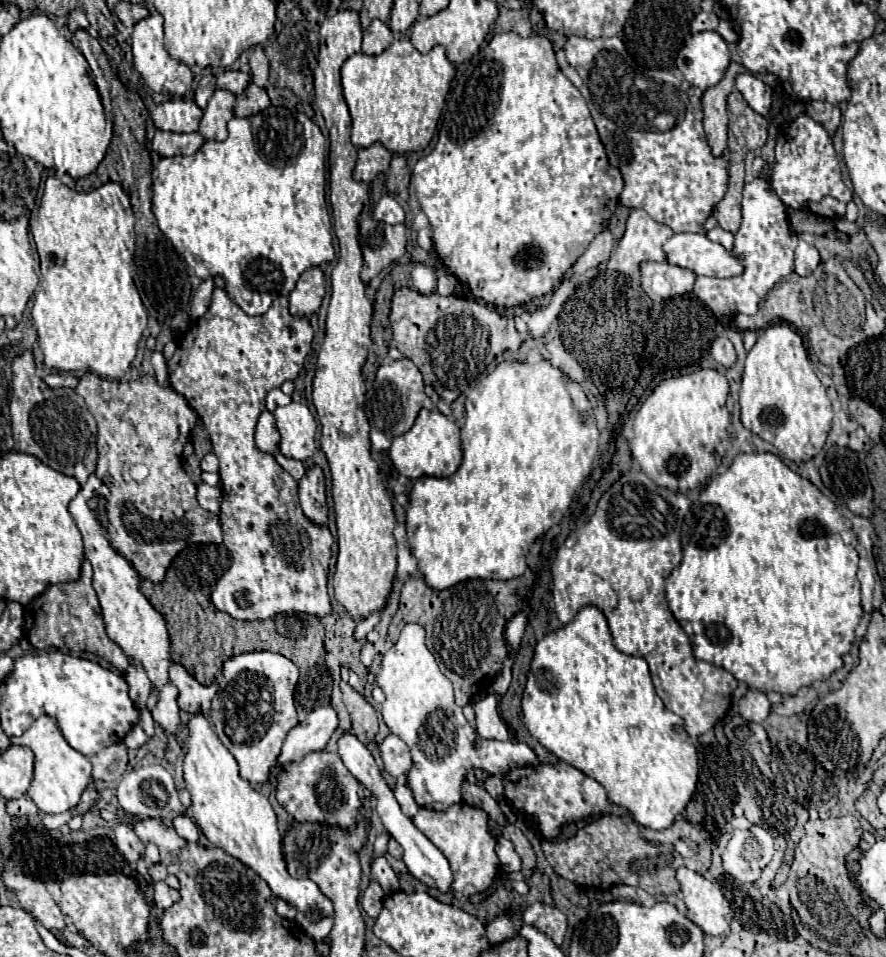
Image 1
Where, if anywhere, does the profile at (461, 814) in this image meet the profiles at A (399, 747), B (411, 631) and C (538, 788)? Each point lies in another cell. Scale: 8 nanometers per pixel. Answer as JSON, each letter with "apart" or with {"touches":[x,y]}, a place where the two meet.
{"A":"apart","B":{"touches":[440,810]},"C":"apart"}

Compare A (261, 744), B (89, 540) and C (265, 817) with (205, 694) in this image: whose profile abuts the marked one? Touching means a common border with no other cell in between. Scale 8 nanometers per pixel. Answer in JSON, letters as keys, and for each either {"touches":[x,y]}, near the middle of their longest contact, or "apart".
{"A":{"touches":[213,697]},"B":{"touches":[176,687]},"C":{"touches":[202,713]}}

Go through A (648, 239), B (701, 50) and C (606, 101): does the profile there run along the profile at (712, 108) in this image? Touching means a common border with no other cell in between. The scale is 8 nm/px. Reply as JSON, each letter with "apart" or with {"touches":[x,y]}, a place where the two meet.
{"A":"apart","B":{"touches":[716,83]},"C":{"touches":[708,143]}}

